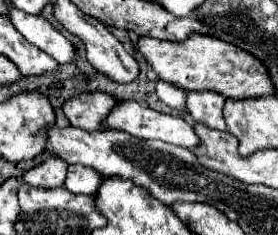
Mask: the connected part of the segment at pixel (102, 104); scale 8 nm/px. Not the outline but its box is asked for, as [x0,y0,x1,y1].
[63,92,117,130]

